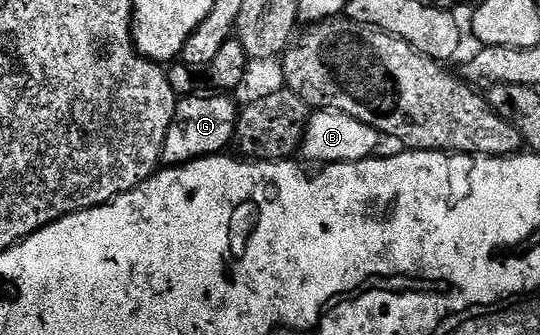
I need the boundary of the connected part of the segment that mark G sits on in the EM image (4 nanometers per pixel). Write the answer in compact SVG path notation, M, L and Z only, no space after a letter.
M224 93L212 95L188 95L176 104L176 115L172 119L170 129L166 129L166 141L160 154L161 164L165 168L181 167L184 163L192 163L195 159L207 159L210 155L227 152L236 138L236 117L238 103L235 98Z

